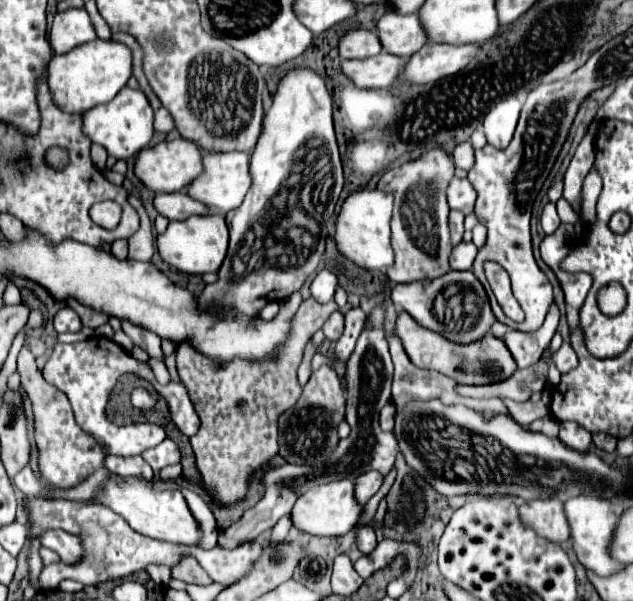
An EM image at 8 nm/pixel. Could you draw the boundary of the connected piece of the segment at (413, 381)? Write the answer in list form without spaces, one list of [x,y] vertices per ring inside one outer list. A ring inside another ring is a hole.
[[[389,335],[387,341],[389,341],[389,351],[391,357],[393,357],[393,365],[395,365],[393,403],[397,407],[403,407],[413,397],[421,397],[421,399],[441,397],[443,403],[449,403],[449,405],[461,403],[463,405],[465,397],[457,395],[457,391],[455,391],[457,383],[453,383],[449,377],[445,377],[437,371],[415,367],[409,361],[407,353],[403,351],[403,345],[401,345],[397,335]]]

